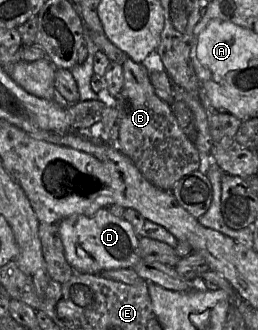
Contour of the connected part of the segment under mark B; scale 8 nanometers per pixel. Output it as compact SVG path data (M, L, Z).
M127 58L123 64L123 88L112 104L119 117L118 149L129 157L143 176L156 187L171 191L185 175L199 170L200 153L194 141L181 129L169 104L159 98L142 63Z

